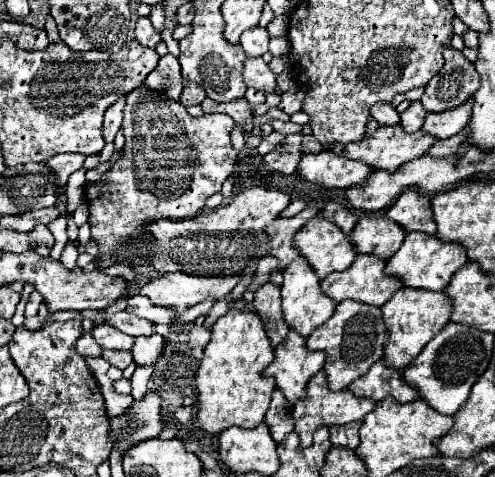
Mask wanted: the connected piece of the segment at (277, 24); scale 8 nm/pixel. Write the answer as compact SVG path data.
M287 16L274 17L271 24L267 26L269 36L283 36L287 34Z

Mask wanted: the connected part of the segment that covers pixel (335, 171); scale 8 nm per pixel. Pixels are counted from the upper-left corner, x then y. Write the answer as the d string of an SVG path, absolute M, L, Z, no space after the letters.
M323 150L319 154L305 154L297 168L299 176L307 182L319 184L323 188L347 188L363 182L371 170L361 162L331 154Z

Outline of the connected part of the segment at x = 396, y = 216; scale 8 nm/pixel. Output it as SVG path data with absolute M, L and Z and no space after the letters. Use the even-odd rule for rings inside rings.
M413 190L403 192L395 200L395 204L391 204L385 216L395 224L399 224L405 232L423 232L429 236L435 234L435 222L431 218L429 198Z

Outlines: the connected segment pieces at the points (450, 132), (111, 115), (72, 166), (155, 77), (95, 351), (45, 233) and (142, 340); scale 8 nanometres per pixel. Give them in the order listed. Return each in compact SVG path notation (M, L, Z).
M467 100L467 104L463 106L457 106L455 110L449 110L447 114L427 114L421 130L425 130L437 140L447 140L457 132L461 132L469 122L469 118L471 118L471 100Z
M119 98L119 102L115 102L115 106L111 106L105 114L105 120L103 120L103 138L105 142L113 142L115 140L115 134L119 132L121 128L121 120L123 120L123 98Z
M57 154L55 158L49 158L47 160L47 166L51 170L57 170L57 174L59 174L59 190L63 188L63 184L69 180L69 176L75 170L83 168L85 158L87 156L83 156L83 154Z
M163 56L159 66L147 76L145 82L149 88L167 94L169 98L179 100L183 90L183 76L179 74L179 62L175 56Z
M87 332L83 338L79 338L79 346L77 346L79 354L83 356L101 356L103 354L103 346L99 346L93 338L91 332Z
M39 224L35 230L31 230L29 234L35 234L35 240L39 242L39 250L35 250L39 256L43 256L43 258L47 258L49 256L49 252L51 252L51 248L53 248L53 234L49 232L49 228L47 226L43 226L43 224Z
M151 334L151 336L139 336L133 342L133 356L137 364L153 364L161 356L161 342L163 336Z

